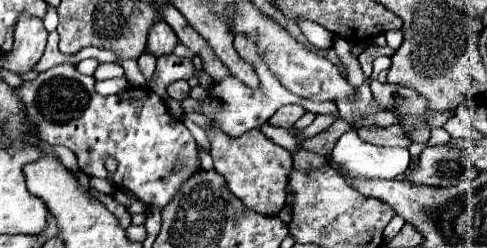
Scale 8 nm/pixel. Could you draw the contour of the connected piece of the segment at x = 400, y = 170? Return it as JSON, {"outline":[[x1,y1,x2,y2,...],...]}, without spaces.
{"outline":[[351,127,347,133,341,135,339,145,331,153,331,167,337,167,337,169,345,171,349,177,357,177,357,179,395,179,407,171,409,159,411,157,409,157,407,149,371,145,357,135,355,127]]}

